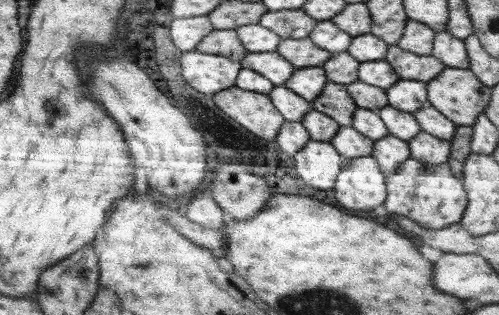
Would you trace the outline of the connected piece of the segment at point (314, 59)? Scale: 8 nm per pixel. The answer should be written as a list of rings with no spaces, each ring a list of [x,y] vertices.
[[[309,37],[282,41],[276,53],[287,58],[297,68],[320,66],[331,59],[332,53],[317,46]]]

